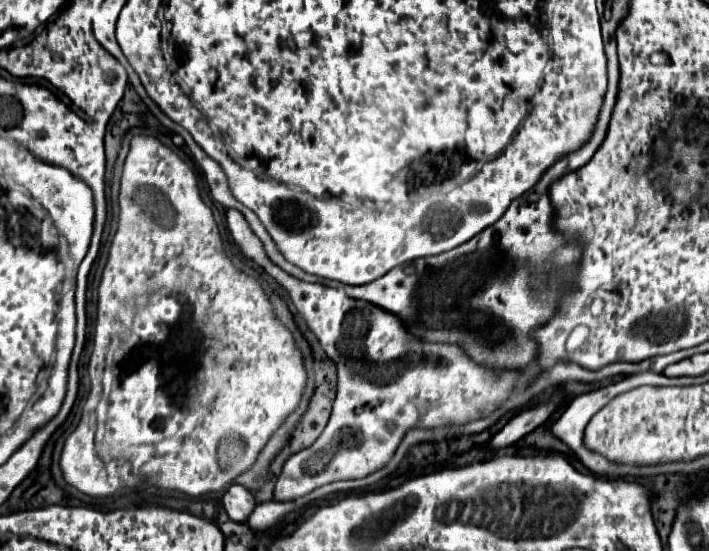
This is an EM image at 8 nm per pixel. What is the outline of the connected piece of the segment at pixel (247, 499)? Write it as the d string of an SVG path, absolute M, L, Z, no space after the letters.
M230 485L230 489L222 497L222 505L232 521L244 523L254 511L256 499L254 495L246 495L246 489L242 485Z

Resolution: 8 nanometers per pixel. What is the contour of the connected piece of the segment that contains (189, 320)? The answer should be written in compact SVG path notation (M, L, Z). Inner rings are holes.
M134 135L130 139L130 149L128 149L128 157L124 161L124 173L122 173L122 187L120 187L120 195L118 195L118 207L120 207L120 217L118 217L118 231L112 239L112 245L110 245L110 251L108 251L108 261L106 261L106 267L102 271L102 279L100 279L100 285L98 285L98 314L95 324L95 332L93 337L93 351L90 357L90 363L87 365L87 372L90 378L90 395L87 396L85 403L82 408L82 417L80 417L80 423L78 427L68 435L68 439L64 441L64 447L62 447L62 455L60 455L60 469L62 469L62 475L66 479L66 483L70 483L72 487L76 487L78 491L90 495L90 497L108 497L108 495L114 495L118 489L123 487L136 487L140 484L147 484L152 486L158 486L162 489L174 489L174 491L180 491L184 495L190 495L190 497L201 497L210 492L218 492L224 490L226 485L230 485L238 475L242 475L244 471L248 471L256 459L258 459L258 453L264 449L264 445L268 443L268 439L274 435L274 431L284 423L284 419L294 413L302 401L302 395L304 395L304 385L306 385L306 371L304 371L304 357L302 357L302 351L298 349L296 345L296 339L294 335L282 325L282 321L278 319L268 295L264 293L264 289L260 287L260 283L252 277L248 277L244 271L236 269L231 259L224 253L224 245L222 245L222 237L220 236L218 225L214 221L214 215L210 211L210 207L204 203L198 186L198 179L191 167L188 167L172 149L168 149L166 145L162 145L156 137L152 135ZM124 305L124 310L119 312L119 323L116 321L116 313L118 313L118 307Z

